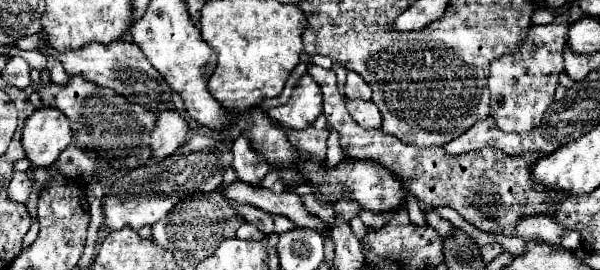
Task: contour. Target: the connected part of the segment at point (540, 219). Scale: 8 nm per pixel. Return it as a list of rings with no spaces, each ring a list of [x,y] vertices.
[[[526,216],[516,224],[516,236],[522,240],[542,238],[546,242],[552,242],[554,246],[560,246],[560,238],[564,234],[566,230],[550,216]]]

